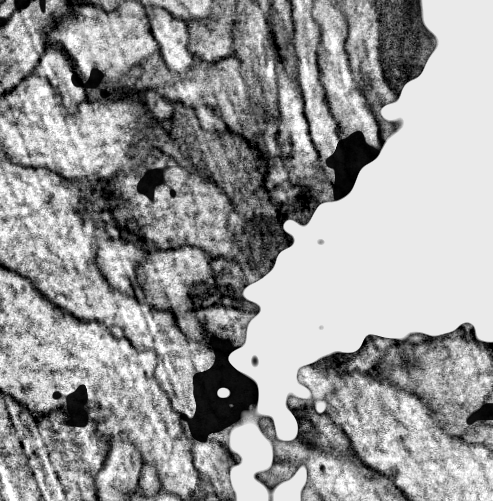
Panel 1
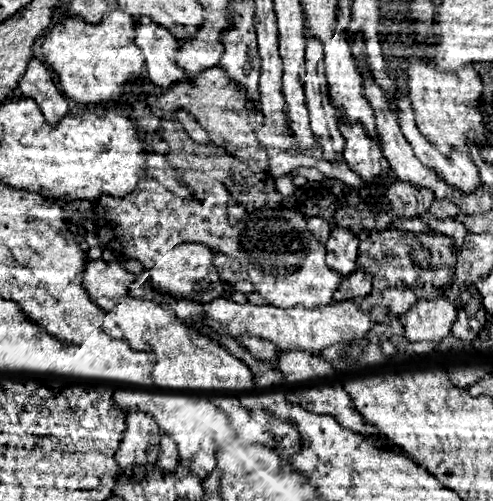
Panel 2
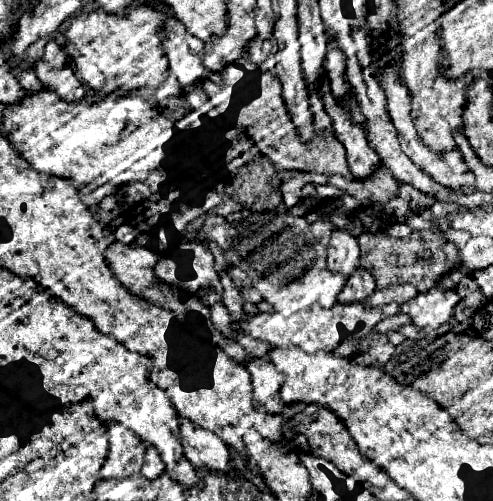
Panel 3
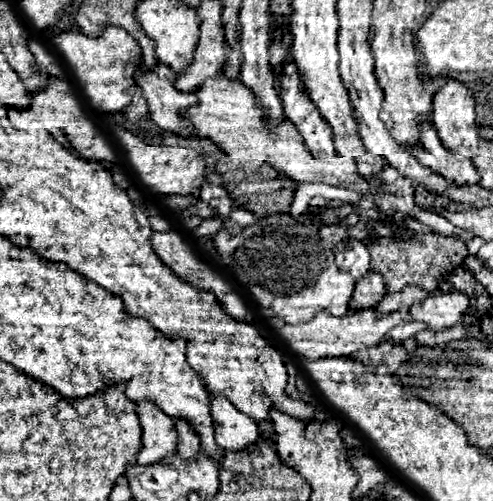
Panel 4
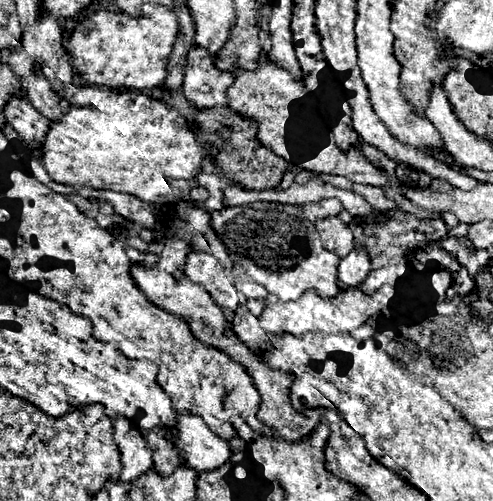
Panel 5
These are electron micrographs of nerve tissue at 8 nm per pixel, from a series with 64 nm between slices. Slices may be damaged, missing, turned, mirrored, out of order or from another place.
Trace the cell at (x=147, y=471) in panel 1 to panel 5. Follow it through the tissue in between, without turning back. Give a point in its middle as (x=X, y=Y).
(x=167, y=459)

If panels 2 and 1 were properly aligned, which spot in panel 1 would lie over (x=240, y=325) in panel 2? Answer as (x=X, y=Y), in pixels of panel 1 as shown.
(x=240, y=331)

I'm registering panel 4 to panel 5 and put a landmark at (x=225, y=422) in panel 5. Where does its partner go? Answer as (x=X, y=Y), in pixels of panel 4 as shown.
(x=251, y=398)

